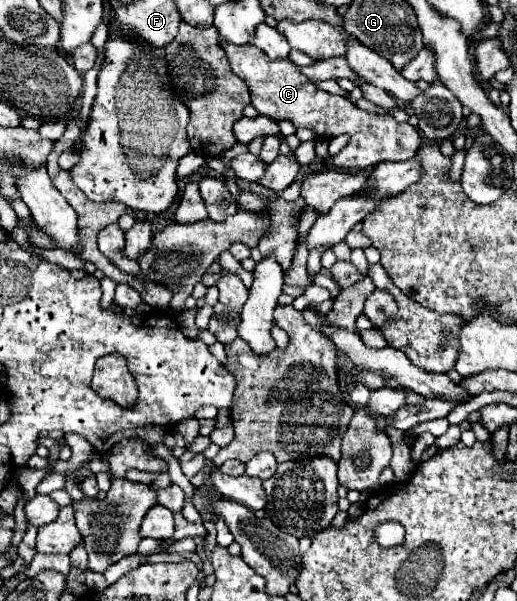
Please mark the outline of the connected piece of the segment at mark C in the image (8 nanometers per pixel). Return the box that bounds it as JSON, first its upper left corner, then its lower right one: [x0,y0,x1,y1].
[221,45,421,171]

